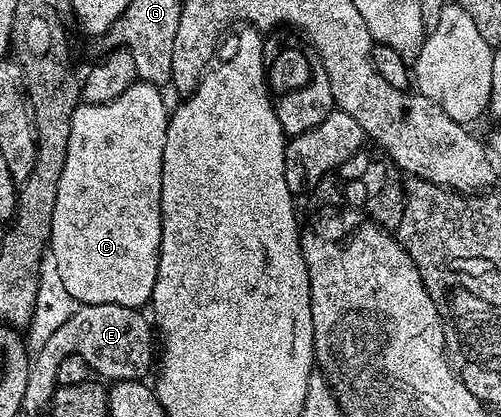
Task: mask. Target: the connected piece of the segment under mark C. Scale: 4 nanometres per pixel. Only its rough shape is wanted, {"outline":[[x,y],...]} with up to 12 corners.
{"outline":[[163,90],[79,104],[49,252],[141,310],[162,246]]}

